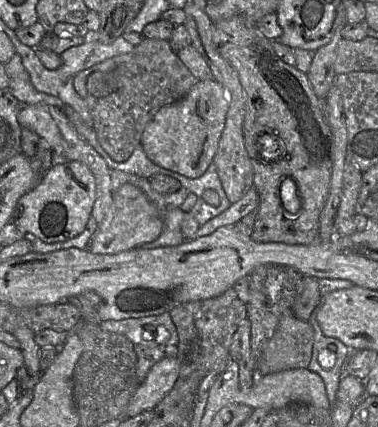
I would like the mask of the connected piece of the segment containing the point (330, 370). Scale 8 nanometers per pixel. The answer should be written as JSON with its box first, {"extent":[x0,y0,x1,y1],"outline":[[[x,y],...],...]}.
{"extent":[306,309,349,410],"outline":[[[316,309],[308,322],[313,329],[314,340],[311,360],[306,369],[316,373],[323,380],[331,410],[343,376],[343,364],[347,359],[349,348],[337,338],[324,336],[316,320]]]}

